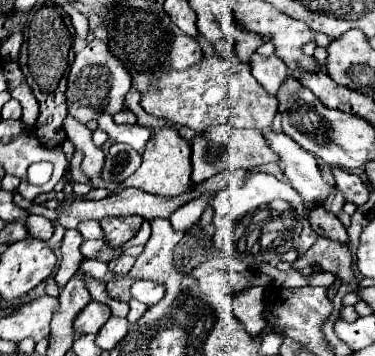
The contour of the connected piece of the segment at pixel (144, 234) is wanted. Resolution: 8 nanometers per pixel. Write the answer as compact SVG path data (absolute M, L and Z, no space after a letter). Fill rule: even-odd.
M144 220L142 223L141 229L139 232L127 242L127 244L123 244L121 248L119 248L119 252L123 252L123 250L127 250L129 246L135 246L135 244L145 244L150 238L151 235L151 225L148 220Z

